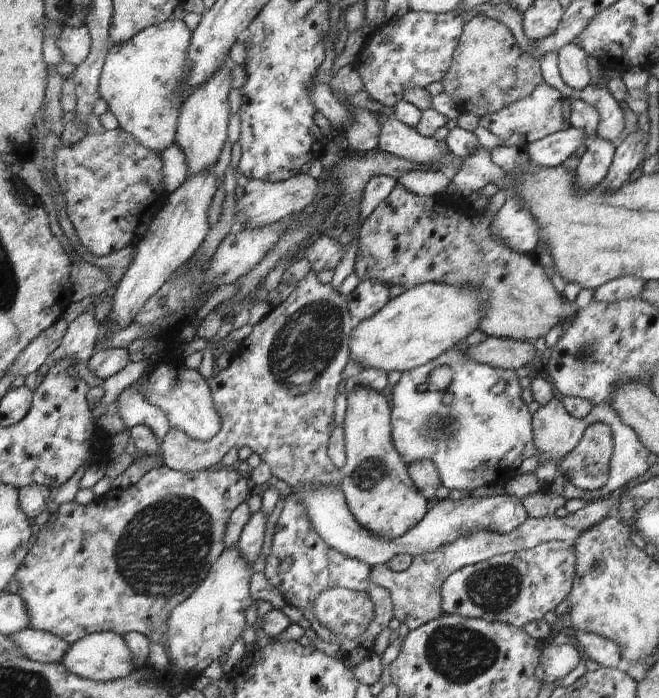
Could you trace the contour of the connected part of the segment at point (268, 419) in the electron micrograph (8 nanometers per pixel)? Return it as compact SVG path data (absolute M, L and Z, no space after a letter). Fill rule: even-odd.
M312 270L298 283L298 287L294 290L282 304L276 305L270 310L267 316L264 316L260 322L253 325L252 333L248 338L235 344L231 349L231 360L228 368L220 370L214 376L206 379L208 387L210 388L214 408L218 417L222 419L222 429L219 434L216 434L209 442L199 442L187 437L187 435L178 430L178 428L170 428L170 431L164 436L164 441L161 444L163 465L174 471L192 472L202 471L205 469L214 468L216 464L222 461L224 455L229 452L231 448L241 449L247 446L252 450L252 453L258 454L260 459L270 468L272 475L276 478L286 482L290 487L292 486L306 486L306 484L324 484L324 486L338 486L341 484L343 475L341 470L336 468L330 461L327 454L328 440L332 436L337 427L334 422L334 407L335 400L338 396L338 385L342 382L342 371L348 364L350 359L350 352L348 352L348 340L350 340L350 332L352 332L355 319L349 314L347 299L337 292L336 289L330 285L324 285L318 276Z

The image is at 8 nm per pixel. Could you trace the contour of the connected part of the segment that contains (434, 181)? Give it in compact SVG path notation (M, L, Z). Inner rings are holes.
M414 169L408 174L402 174L396 183L418 196L437 196L444 193L450 184L450 178L446 178L446 175L450 174L443 171L433 173Z

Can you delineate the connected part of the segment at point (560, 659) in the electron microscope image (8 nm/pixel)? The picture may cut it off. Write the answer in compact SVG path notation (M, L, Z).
M563 643L560 645L542 645L541 657L539 658L545 674L556 682L560 682L568 672L572 672L583 657L583 654L576 650L572 644Z

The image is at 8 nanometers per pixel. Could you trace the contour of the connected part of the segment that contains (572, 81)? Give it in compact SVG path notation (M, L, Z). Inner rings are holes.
M570 43L558 51L558 66L564 84L581 91L590 84L590 73L586 67L588 54L578 44Z

